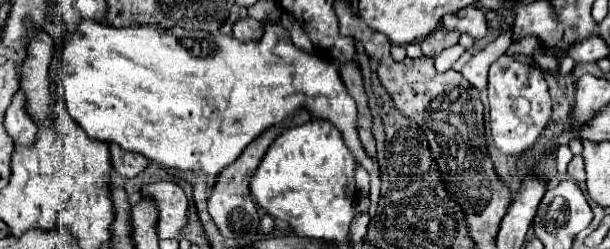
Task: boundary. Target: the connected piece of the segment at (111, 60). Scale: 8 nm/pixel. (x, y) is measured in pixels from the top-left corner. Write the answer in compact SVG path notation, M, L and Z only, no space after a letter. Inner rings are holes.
M280 20L276 22L264 22L264 34L260 40L250 40L250 42L242 42L236 40L232 36L224 36L224 34L208 34L208 32L198 32L198 30L184 30L180 26L174 26L170 30L164 30L162 26L140 26L140 28L114 28L114 26L106 26L100 22L82 22L76 30L76 34L69 39L57 45L58 76L56 76L56 84L58 84L58 96L66 102L68 114L84 128L84 132L90 138L96 140L104 140L104 142L116 142L120 144L124 150L132 150L138 152L142 156L146 156L152 162L158 162L162 168L178 168L178 170L192 170L192 172L204 172L208 176L208 186L214 184L216 174L230 166L232 162L236 162L236 158L242 154L242 150L254 142L254 138L258 138L258 134L262 134L262 130L268 130L270 126L276 126L278 122L284 122L288 116L294 116L294 112L298 110L306 110L312 118L316 120L326 120L332 126L336 126L346 142L346 146L354 152L354 156L358 158L358 162L362 162L362 166L368 170L370 174L370 204L378 204L380 198L380 178L378 178L378 166L366 156L366 152L360 146L358 134L356 134L356 120L358 120L358 110L356 110L356 102L354 98L350 98L350 94L346 94L346 86L342 86L342 76L338 74L338 66L330 60L320 58L314 52L304 52L300 48L294 46L290 32L280 24Z

